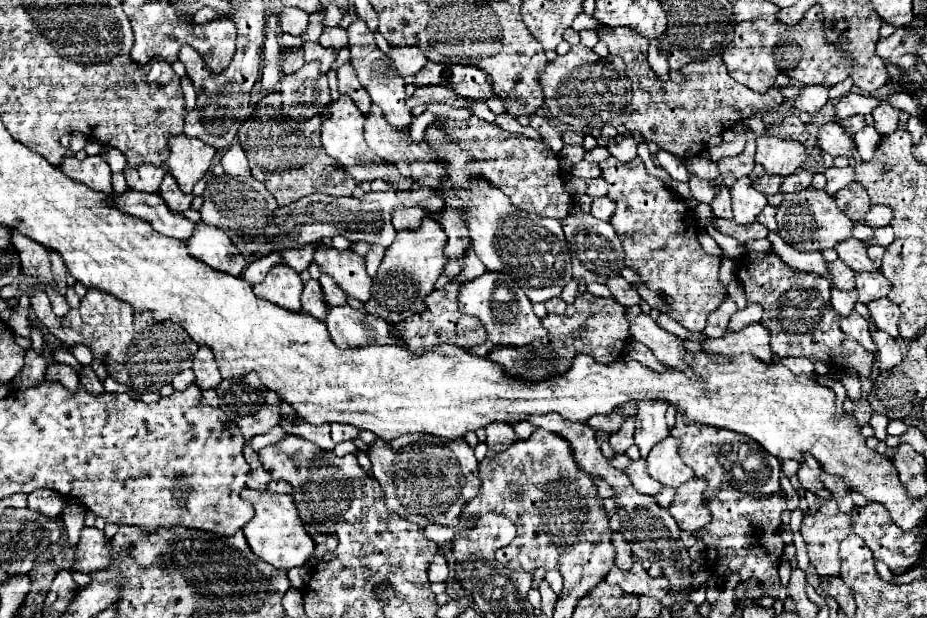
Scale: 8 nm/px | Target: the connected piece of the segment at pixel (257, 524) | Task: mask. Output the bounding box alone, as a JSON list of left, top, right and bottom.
[241,488,315,570]

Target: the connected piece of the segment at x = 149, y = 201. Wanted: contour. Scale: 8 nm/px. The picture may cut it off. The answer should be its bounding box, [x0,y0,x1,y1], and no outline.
[113,190,195,240]

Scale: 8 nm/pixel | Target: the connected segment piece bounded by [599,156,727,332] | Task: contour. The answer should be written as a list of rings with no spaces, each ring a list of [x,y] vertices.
[[[611,156],[599,162],[599,168],[601,168],[601,178],[605,178],[605,182],[609,184],[607,196],[617,204],[609,222],[613,224],[617,236],[621,236],[625,248],[625,266],[631,268],[635,274],[639,274],[643,284],[669,304],[671,308],[669,314],[673,314],[671,316],[673,320],[677,320],[689,332],[703,332],[707,316],[725,300],[727,290],[719,280],[721,258],[711,256],[701,248],[693,218],[687,216],[689,208],[685,200],[681,200],[669,188],[665,188],[665,184],[659,178],[649,176],[641,158],[635,158],[629,164],[621,164],[617,158]]]

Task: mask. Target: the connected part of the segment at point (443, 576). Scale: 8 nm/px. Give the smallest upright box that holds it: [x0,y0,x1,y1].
[427,552,449,582]

